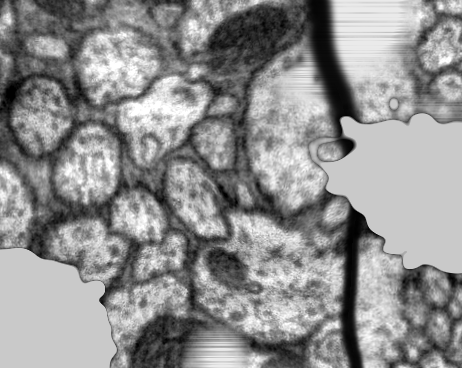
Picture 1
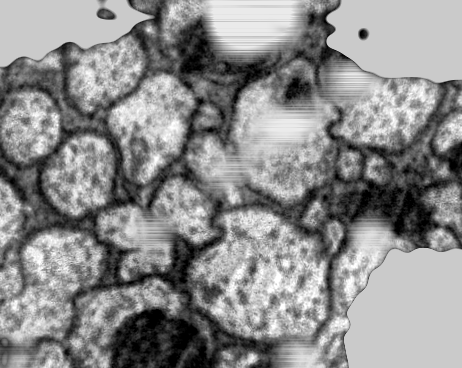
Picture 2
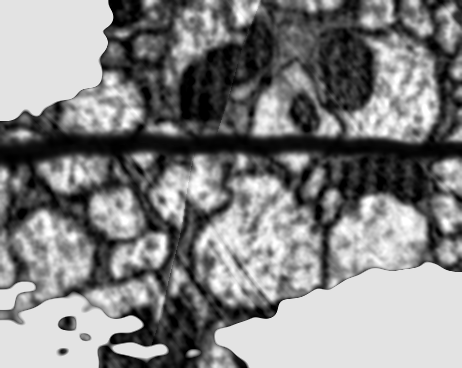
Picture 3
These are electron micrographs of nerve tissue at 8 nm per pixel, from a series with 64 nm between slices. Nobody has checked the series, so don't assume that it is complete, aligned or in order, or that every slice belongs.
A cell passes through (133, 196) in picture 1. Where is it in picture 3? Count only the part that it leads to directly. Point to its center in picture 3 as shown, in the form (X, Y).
(117, 215)

